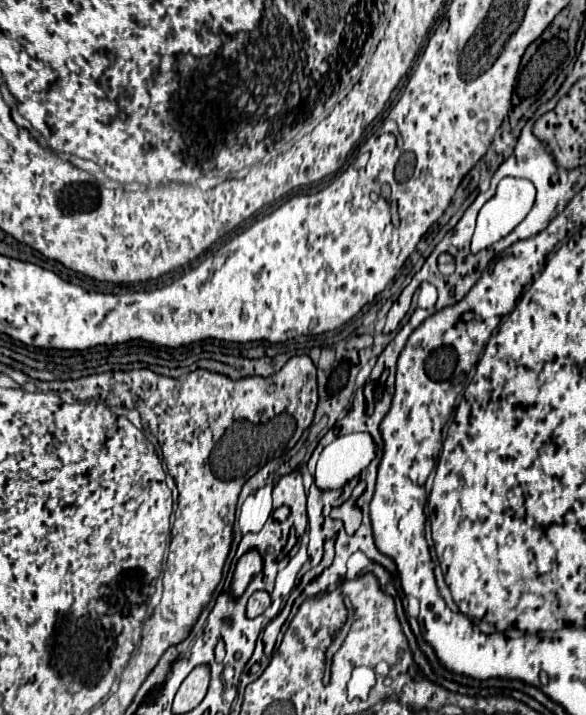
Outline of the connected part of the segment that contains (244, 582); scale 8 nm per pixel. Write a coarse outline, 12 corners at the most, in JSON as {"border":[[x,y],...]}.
{"border":[[252,548],[236,562],[230,596],[238,600],[262,572],[264,560]]}

